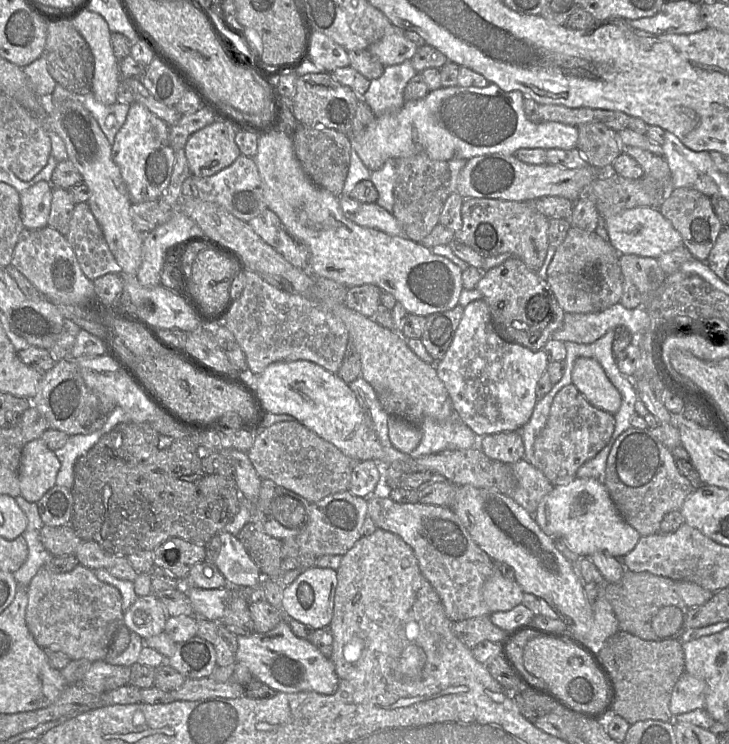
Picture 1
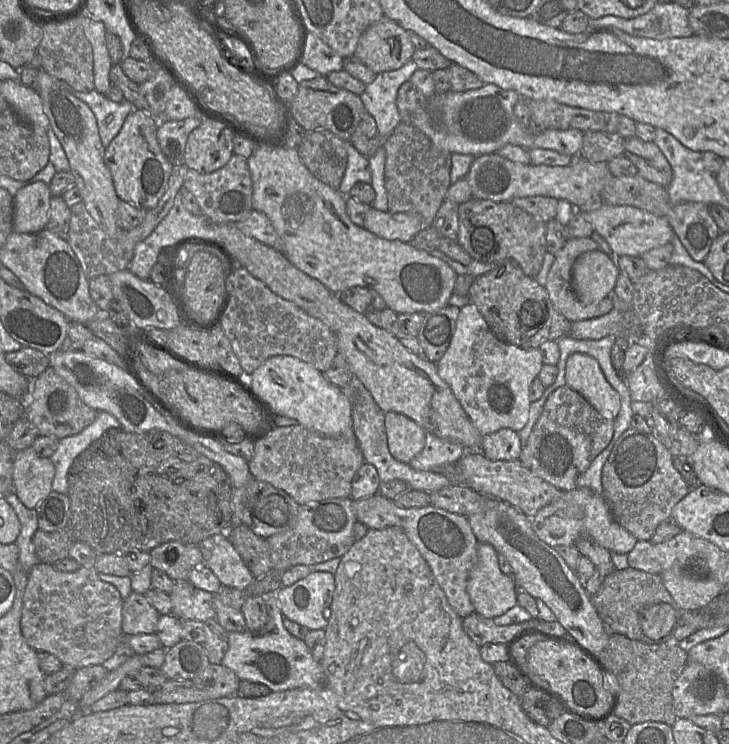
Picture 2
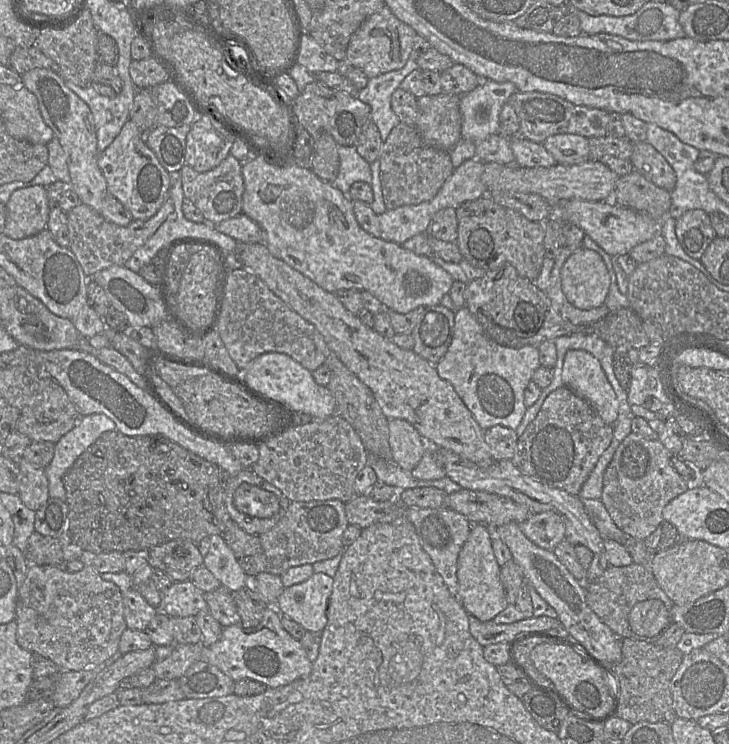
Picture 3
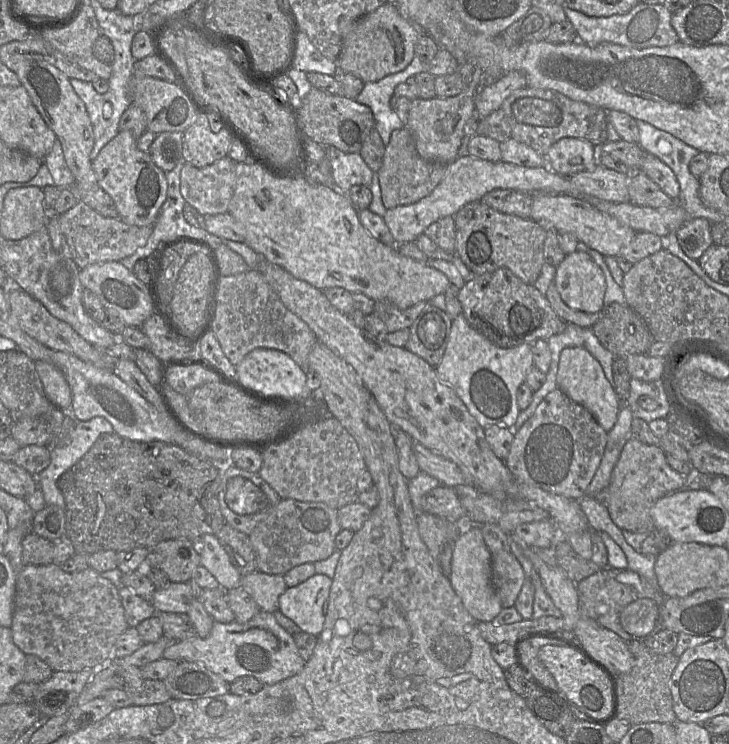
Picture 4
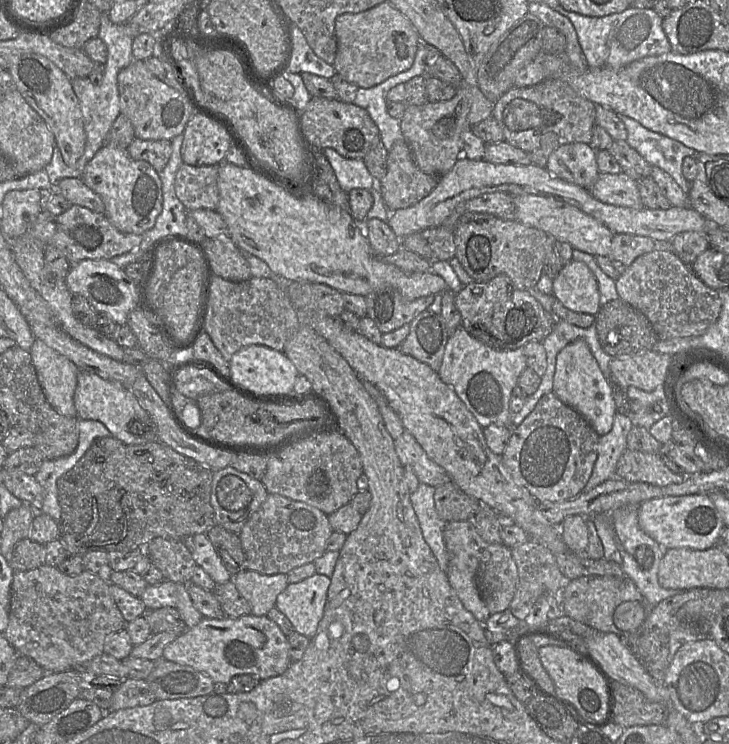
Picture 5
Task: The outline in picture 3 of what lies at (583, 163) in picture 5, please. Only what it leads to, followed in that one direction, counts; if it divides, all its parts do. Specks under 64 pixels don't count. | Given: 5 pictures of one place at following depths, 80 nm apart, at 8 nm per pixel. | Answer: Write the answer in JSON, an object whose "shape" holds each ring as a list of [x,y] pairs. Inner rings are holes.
{"shape":[[[553,135],[542,145],[554,157],[557,164],[573,165],[589,159],[588,139],[580,135]]]}

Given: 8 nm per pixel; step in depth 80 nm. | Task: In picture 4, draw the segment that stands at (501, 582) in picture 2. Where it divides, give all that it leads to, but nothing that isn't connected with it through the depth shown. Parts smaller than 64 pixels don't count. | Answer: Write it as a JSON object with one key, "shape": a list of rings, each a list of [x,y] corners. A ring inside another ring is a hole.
{"shape":[[[466,525],[453,544],[448,579],[464,608],[478,622],[491,622],[502,610],[500,599],[492,582],[491,560],[492,554],[483,540],[480,525]]]}

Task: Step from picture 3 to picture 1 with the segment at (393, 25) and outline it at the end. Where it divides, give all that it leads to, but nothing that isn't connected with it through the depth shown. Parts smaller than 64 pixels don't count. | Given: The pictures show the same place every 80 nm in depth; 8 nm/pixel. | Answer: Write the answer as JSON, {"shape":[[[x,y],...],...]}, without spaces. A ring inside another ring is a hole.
{"shape":[[[395,27],[394,32],[385,34],[366,49],[386,67],[410,60],[416,53],[418,46],[407,39],[402,30]]]}

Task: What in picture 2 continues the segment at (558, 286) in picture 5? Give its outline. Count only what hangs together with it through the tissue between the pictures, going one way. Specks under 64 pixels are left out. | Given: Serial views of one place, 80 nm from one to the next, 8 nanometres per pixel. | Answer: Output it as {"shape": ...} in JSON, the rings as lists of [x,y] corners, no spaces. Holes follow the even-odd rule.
{"shape":[[[585,252],[572,267],[573,291],[583,304],[597,304],[614,290],[619,273],[619,268],[604,252]]]}

